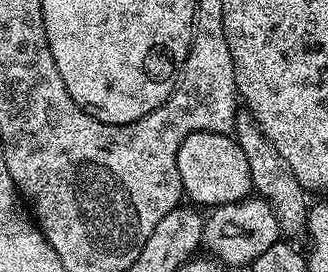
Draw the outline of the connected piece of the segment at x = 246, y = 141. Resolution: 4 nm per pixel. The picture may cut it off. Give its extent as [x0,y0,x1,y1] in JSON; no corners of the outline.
[233,109,308,236]

